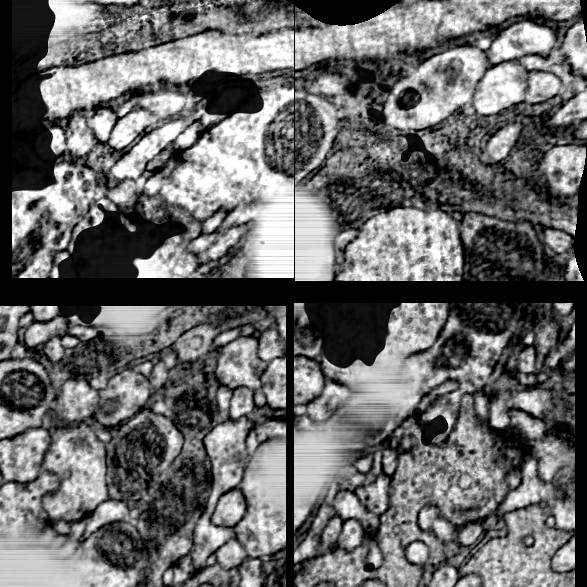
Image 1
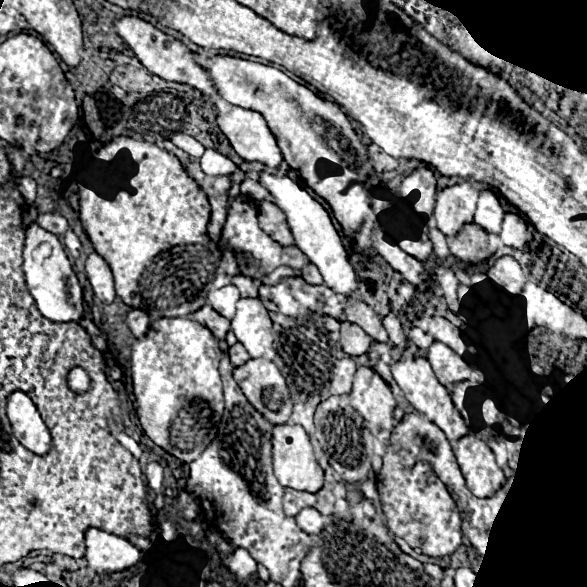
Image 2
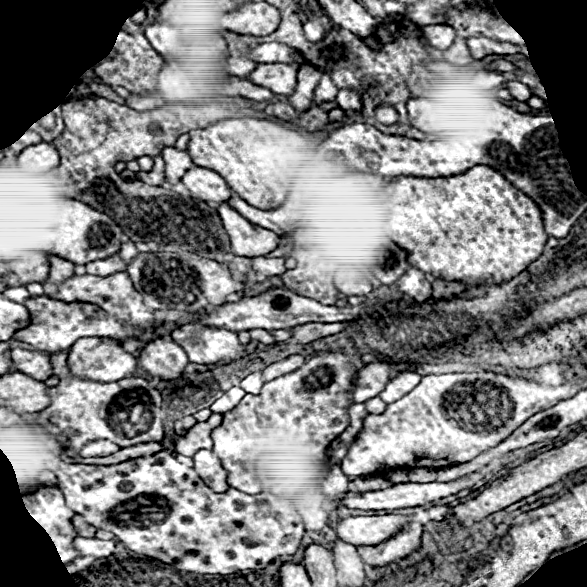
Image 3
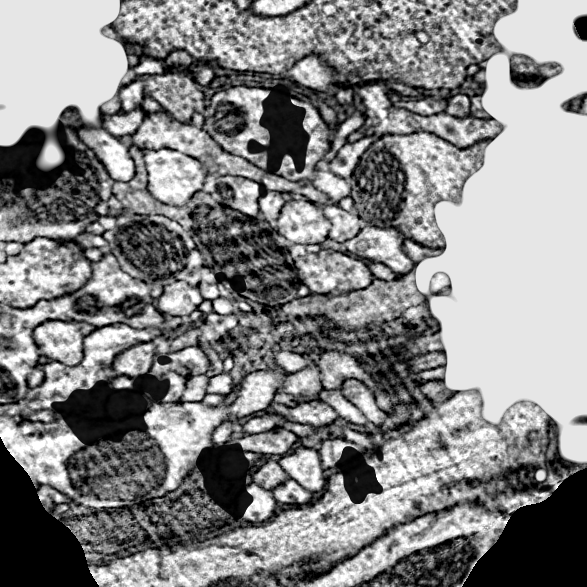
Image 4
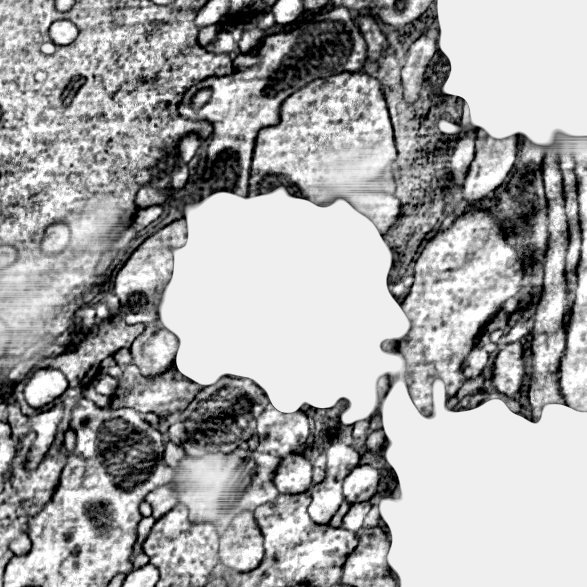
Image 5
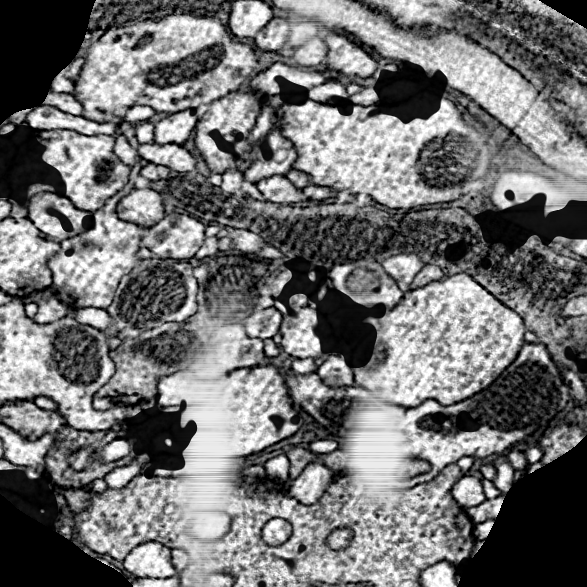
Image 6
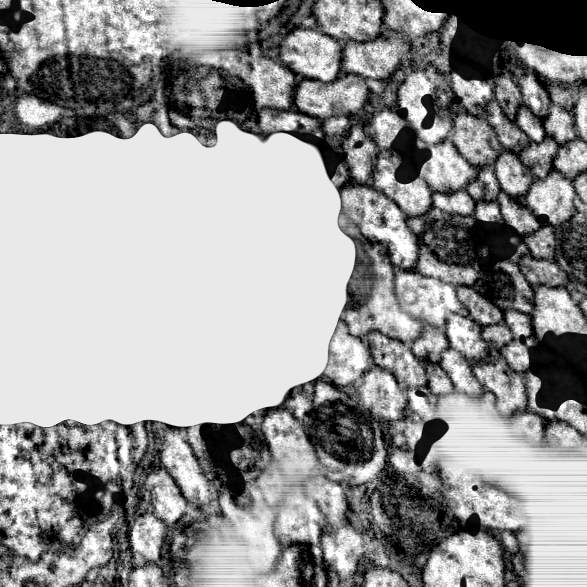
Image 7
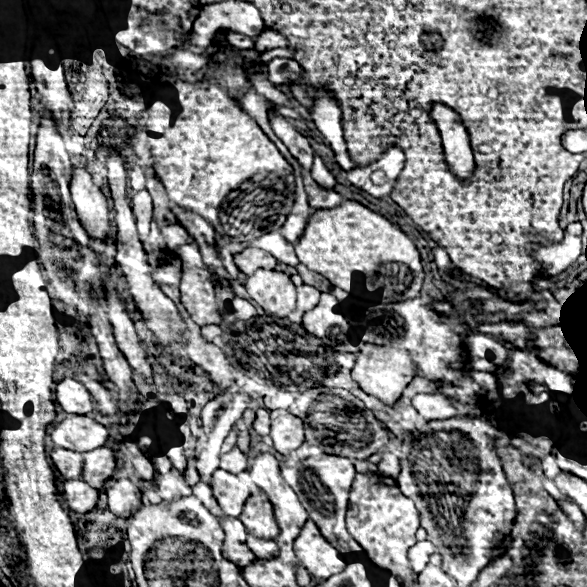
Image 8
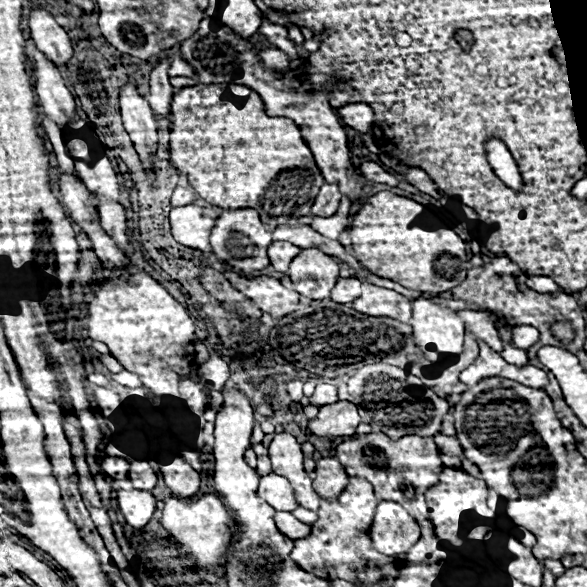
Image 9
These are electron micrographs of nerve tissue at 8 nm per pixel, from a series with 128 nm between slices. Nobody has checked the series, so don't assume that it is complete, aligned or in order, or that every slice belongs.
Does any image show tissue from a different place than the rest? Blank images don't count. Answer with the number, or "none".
7

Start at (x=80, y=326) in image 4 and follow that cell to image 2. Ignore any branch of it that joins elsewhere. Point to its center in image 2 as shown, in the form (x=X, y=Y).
(x=483, y=475)

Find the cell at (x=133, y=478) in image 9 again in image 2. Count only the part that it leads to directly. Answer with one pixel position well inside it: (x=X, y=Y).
(x=473, y=244)

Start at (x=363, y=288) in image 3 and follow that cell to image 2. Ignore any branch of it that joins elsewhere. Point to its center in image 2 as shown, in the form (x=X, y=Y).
(x=224, y=301)

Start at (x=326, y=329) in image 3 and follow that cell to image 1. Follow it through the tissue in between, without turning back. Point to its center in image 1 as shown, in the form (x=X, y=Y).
(x=194, y=344)

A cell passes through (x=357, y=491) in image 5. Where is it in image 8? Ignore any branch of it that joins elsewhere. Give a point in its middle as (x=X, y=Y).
(x=232, y=495)

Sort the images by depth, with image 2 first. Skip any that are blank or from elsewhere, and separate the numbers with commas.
2, 8, 4, 9, 5, 6, 1, 3

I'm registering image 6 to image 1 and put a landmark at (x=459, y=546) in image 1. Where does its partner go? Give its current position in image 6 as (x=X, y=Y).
(x=341, y=578)

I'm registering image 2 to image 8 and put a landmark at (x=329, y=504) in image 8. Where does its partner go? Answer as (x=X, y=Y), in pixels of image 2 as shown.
(x=425, y=456)

